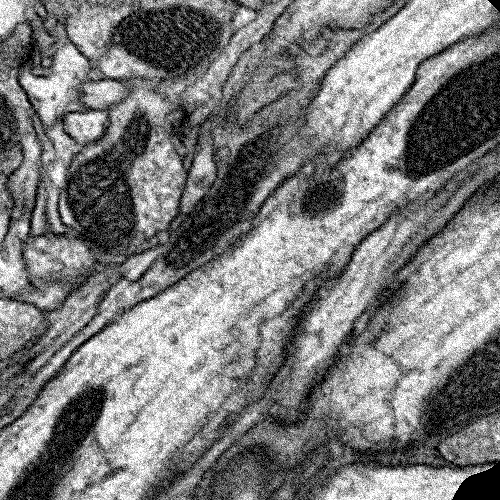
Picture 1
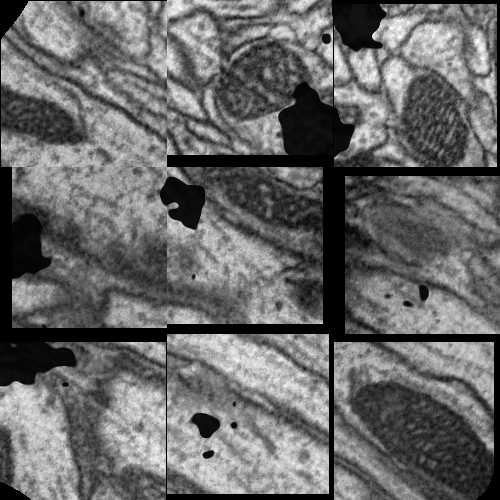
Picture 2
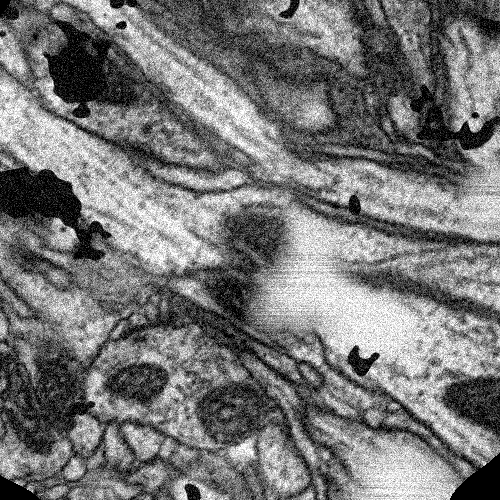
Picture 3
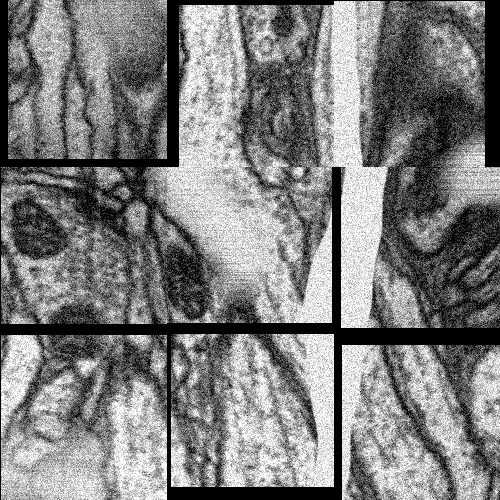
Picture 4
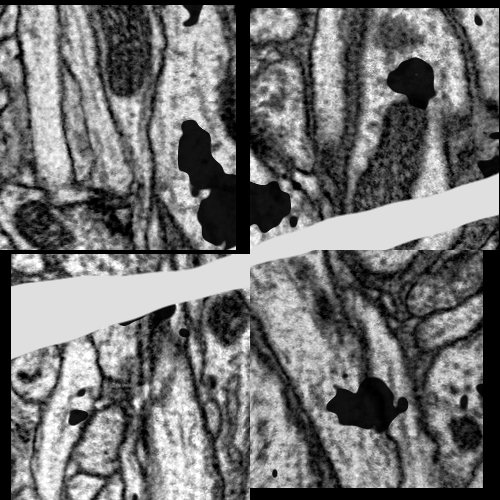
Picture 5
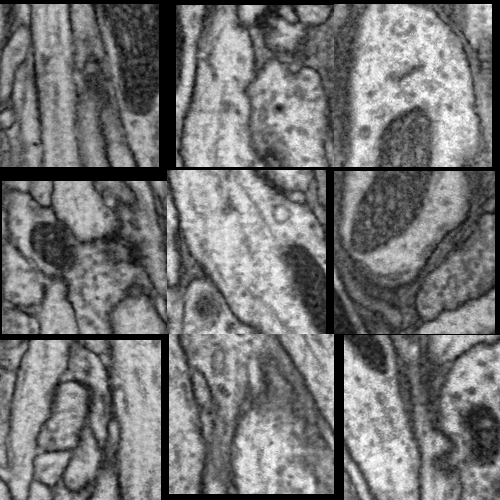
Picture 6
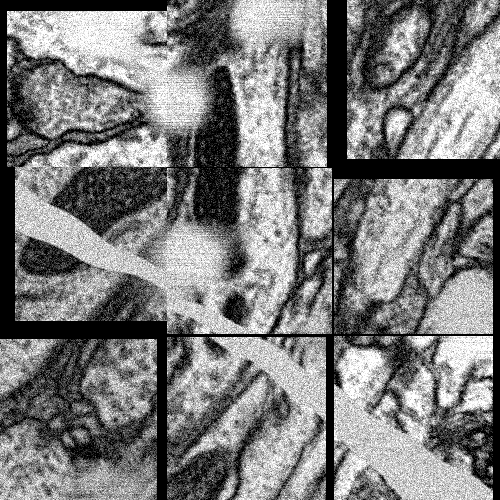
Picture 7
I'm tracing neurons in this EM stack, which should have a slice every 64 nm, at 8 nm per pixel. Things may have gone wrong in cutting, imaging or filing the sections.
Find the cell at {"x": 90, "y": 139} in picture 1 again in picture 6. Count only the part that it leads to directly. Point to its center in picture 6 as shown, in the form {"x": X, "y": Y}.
{"x": 20, "y": 285}

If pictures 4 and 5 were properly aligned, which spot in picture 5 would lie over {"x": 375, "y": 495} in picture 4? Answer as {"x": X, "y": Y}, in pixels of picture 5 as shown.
{"x": 336, "y": 478}

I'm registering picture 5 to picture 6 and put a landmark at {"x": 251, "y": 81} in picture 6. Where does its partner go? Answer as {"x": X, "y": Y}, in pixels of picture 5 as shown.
{"x": 222, "y": 64}

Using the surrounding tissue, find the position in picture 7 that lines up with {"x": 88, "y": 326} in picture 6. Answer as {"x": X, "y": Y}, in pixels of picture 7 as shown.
{"x": 418, "y": 295}

